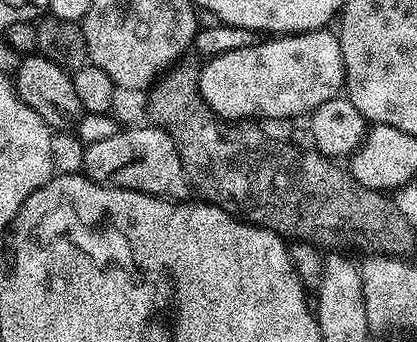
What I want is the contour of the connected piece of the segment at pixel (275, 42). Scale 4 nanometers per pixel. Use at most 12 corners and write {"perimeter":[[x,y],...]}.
{"perimeter":[[330,29],[206,59],[220,120],[310,115],[344,89]]}

